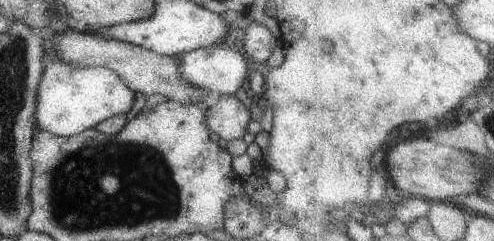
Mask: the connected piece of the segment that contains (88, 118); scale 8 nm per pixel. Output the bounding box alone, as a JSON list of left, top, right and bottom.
[32,58,135,136]

